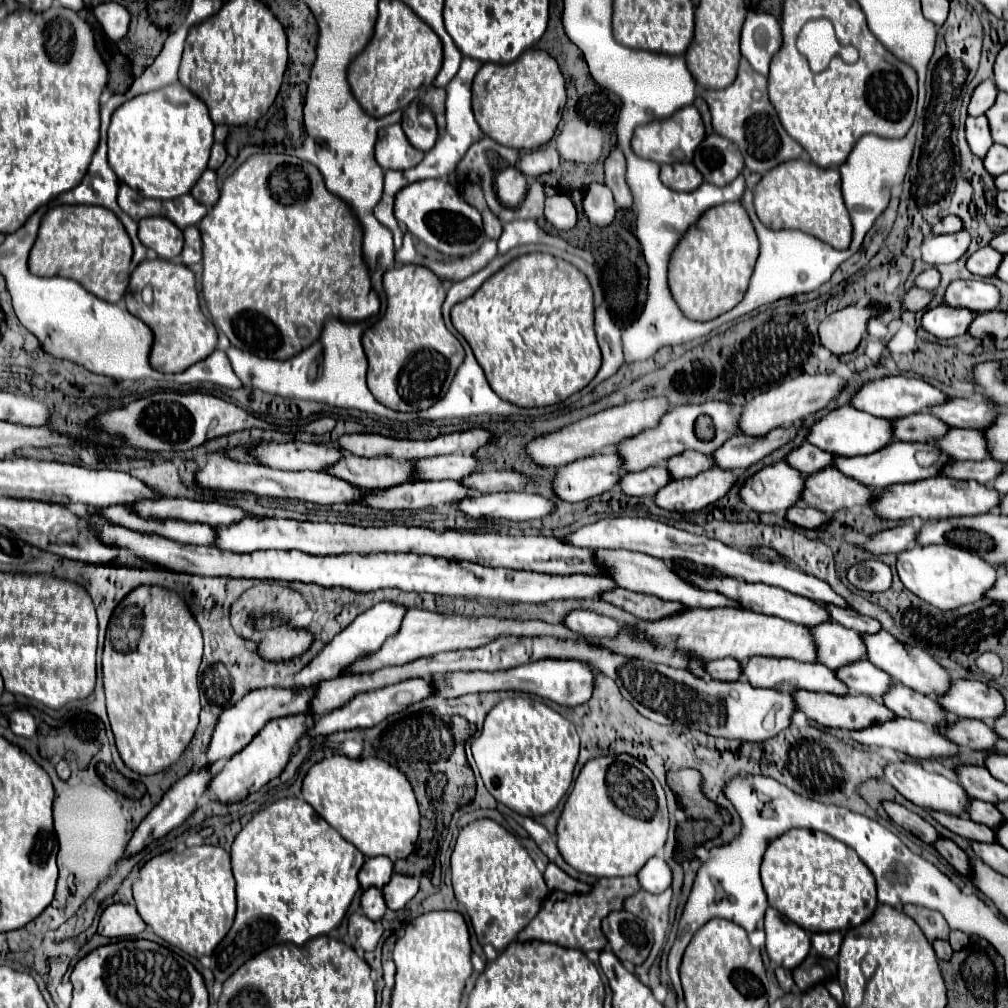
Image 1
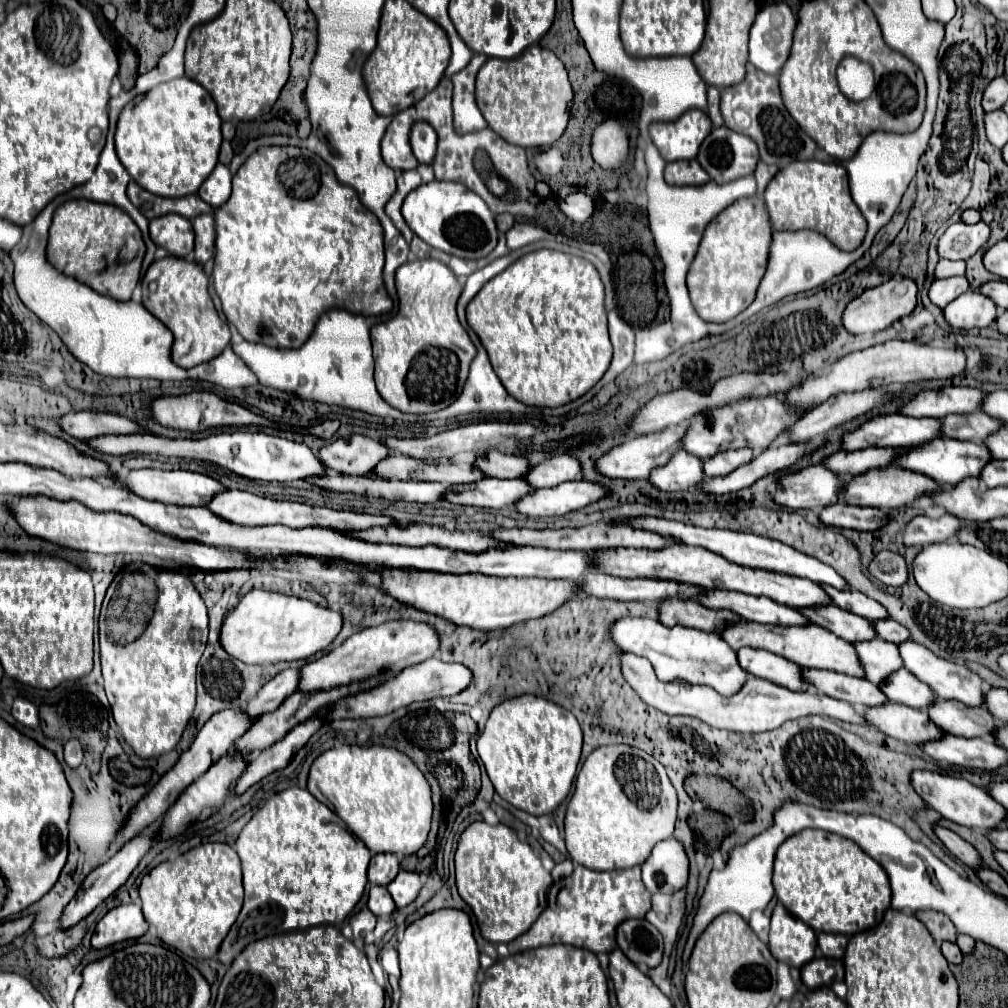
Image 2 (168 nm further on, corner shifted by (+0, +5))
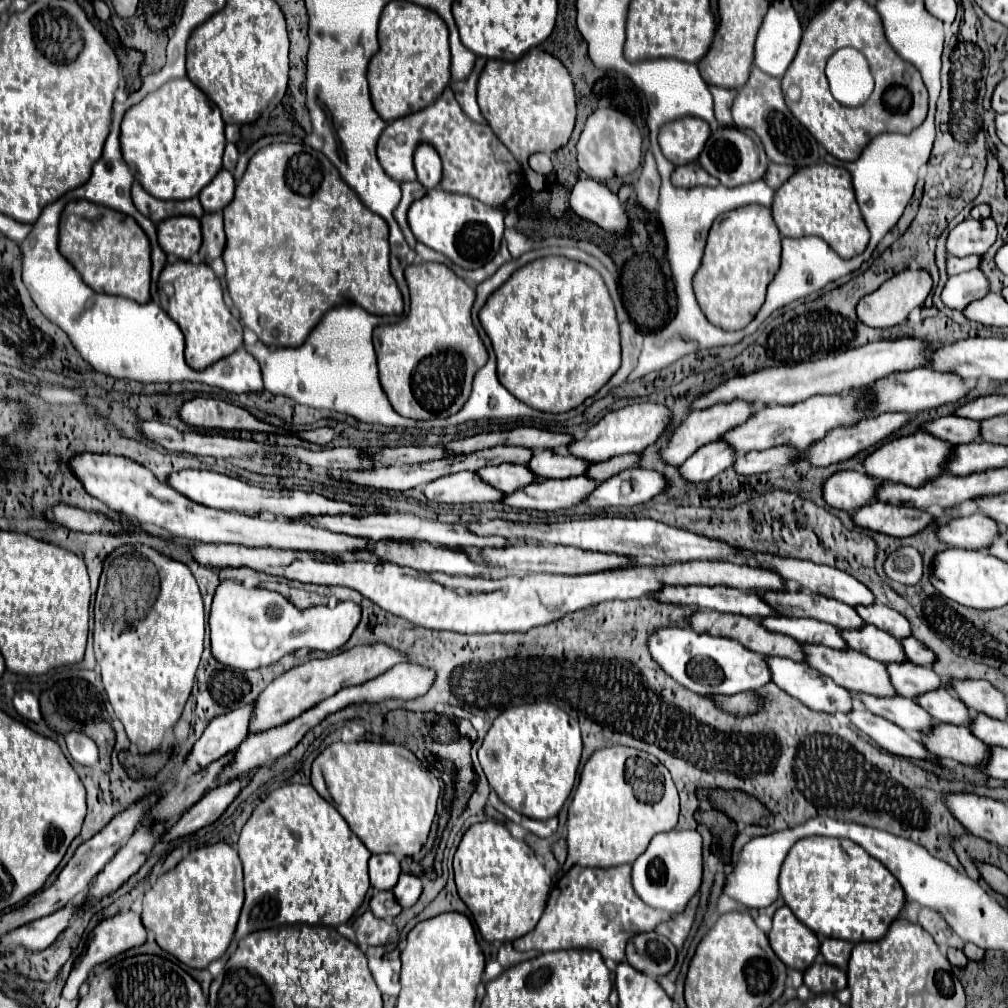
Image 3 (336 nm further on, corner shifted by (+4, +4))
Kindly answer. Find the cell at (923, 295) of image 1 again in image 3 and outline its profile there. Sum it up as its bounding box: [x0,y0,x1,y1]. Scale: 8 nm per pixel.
[941,270,989,310]

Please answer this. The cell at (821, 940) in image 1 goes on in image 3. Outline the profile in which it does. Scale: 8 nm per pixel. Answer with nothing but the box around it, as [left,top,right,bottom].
[821,938,853,970]

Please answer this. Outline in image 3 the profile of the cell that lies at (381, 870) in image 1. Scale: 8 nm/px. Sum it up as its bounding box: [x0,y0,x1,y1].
[369,854,399,890]

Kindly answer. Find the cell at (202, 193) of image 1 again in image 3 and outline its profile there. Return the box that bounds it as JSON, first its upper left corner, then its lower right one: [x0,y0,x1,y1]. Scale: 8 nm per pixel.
[199,170,235,212]

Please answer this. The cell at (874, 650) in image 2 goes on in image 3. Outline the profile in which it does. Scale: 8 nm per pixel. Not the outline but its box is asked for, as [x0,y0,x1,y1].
[885,660,941,698]

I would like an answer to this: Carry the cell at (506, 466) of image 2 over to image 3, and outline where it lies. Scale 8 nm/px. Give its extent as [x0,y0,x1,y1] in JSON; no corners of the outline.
[529,448,589,478]

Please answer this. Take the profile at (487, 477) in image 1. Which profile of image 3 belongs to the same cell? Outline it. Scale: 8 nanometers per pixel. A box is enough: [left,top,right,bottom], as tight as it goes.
[585,454,639,482]

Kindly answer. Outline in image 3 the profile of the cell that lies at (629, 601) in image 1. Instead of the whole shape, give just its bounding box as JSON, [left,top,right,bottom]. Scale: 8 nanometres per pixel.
[689,610,803,662]

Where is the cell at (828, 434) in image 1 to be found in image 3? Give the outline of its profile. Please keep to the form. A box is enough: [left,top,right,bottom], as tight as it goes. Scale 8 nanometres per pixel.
[921,416,979,444]

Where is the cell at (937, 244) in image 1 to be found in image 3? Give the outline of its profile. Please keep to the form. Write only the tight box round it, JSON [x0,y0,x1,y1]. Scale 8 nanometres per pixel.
[945,218,997,256]

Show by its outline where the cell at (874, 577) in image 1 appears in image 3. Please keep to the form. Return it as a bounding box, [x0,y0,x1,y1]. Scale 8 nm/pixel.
[883,546,923,584]

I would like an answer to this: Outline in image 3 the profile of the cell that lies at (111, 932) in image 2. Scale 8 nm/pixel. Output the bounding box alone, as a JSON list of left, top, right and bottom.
[63,912,147,998]

